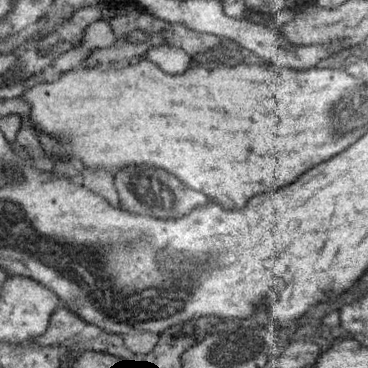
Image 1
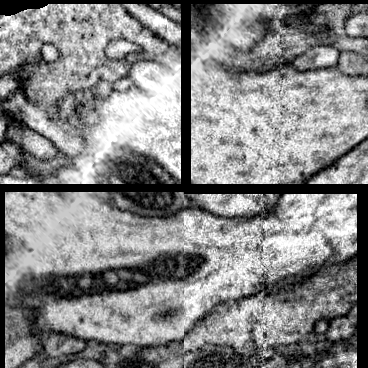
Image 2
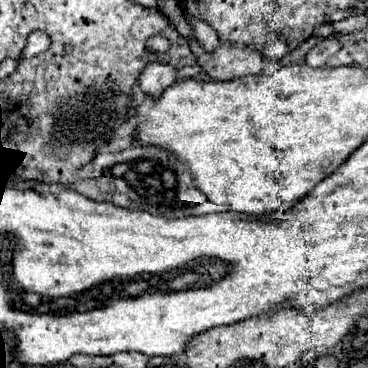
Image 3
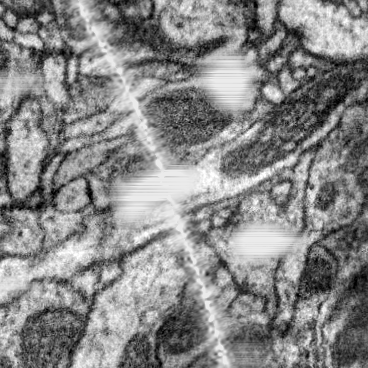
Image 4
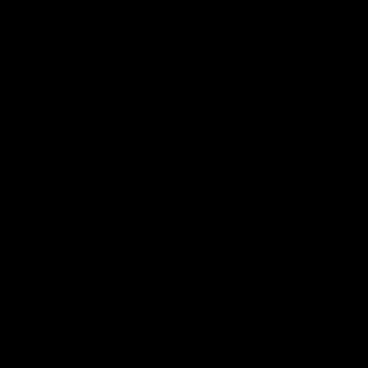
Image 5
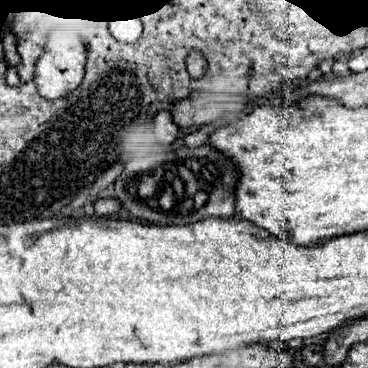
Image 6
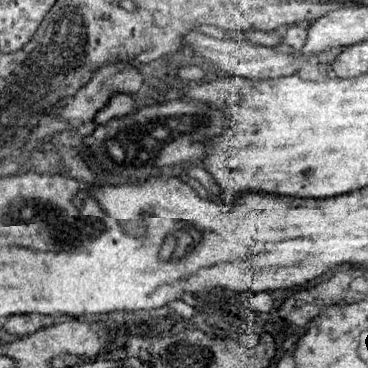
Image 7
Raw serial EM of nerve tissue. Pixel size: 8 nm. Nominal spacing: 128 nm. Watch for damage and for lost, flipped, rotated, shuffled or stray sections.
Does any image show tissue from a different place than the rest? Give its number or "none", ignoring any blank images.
4

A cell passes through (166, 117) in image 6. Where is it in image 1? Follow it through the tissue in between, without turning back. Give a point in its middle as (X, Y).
(170, 59)

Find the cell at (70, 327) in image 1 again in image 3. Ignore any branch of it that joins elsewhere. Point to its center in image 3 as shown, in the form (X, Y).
(85, 362)

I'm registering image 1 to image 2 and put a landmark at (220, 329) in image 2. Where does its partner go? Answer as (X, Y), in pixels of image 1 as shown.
(230, 319)

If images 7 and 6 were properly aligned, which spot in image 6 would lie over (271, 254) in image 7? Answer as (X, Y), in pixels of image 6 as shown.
(299, 295)

